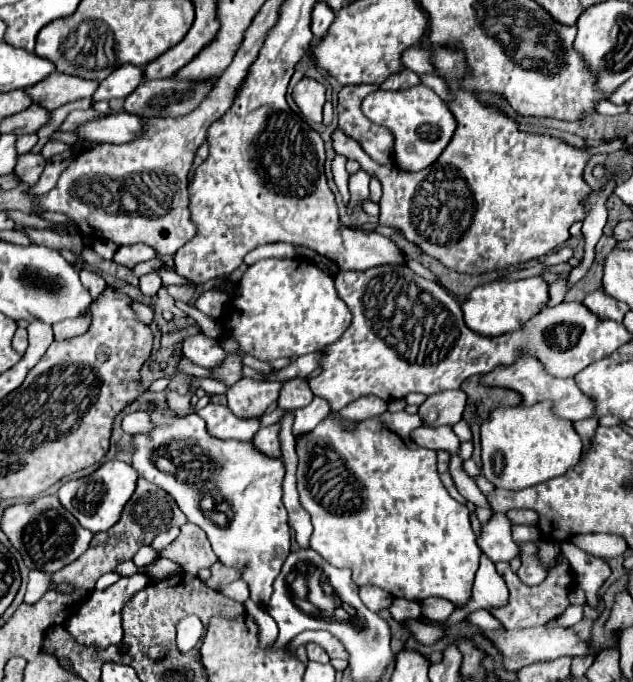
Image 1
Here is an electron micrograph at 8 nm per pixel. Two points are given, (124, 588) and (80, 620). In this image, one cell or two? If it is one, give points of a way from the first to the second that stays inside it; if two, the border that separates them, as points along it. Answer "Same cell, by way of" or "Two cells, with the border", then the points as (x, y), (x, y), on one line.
Same cell, by way of (104, 608)

